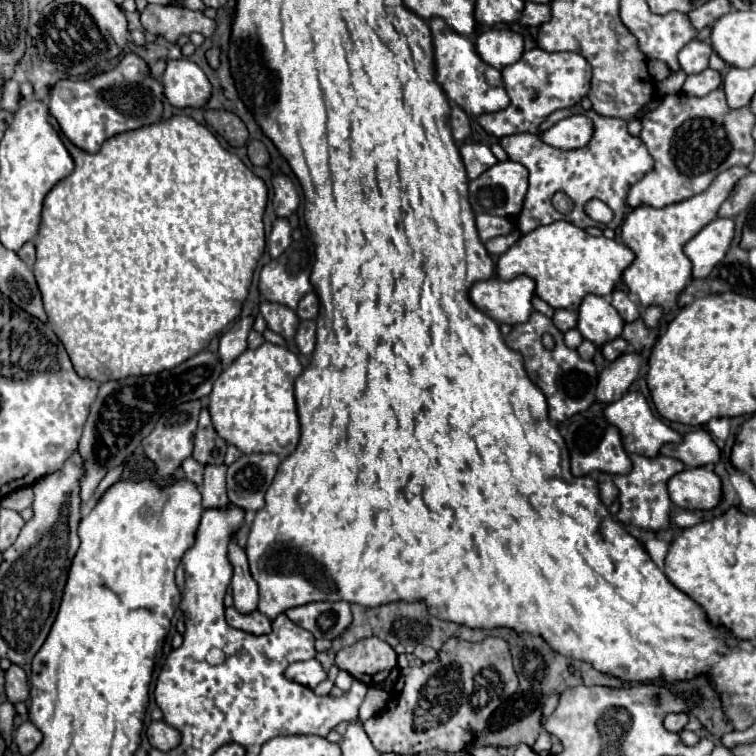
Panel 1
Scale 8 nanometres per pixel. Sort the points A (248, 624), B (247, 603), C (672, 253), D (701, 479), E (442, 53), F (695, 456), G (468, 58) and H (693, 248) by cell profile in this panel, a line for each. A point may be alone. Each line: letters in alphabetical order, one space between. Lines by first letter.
A
B
C
D
E G
F
H

